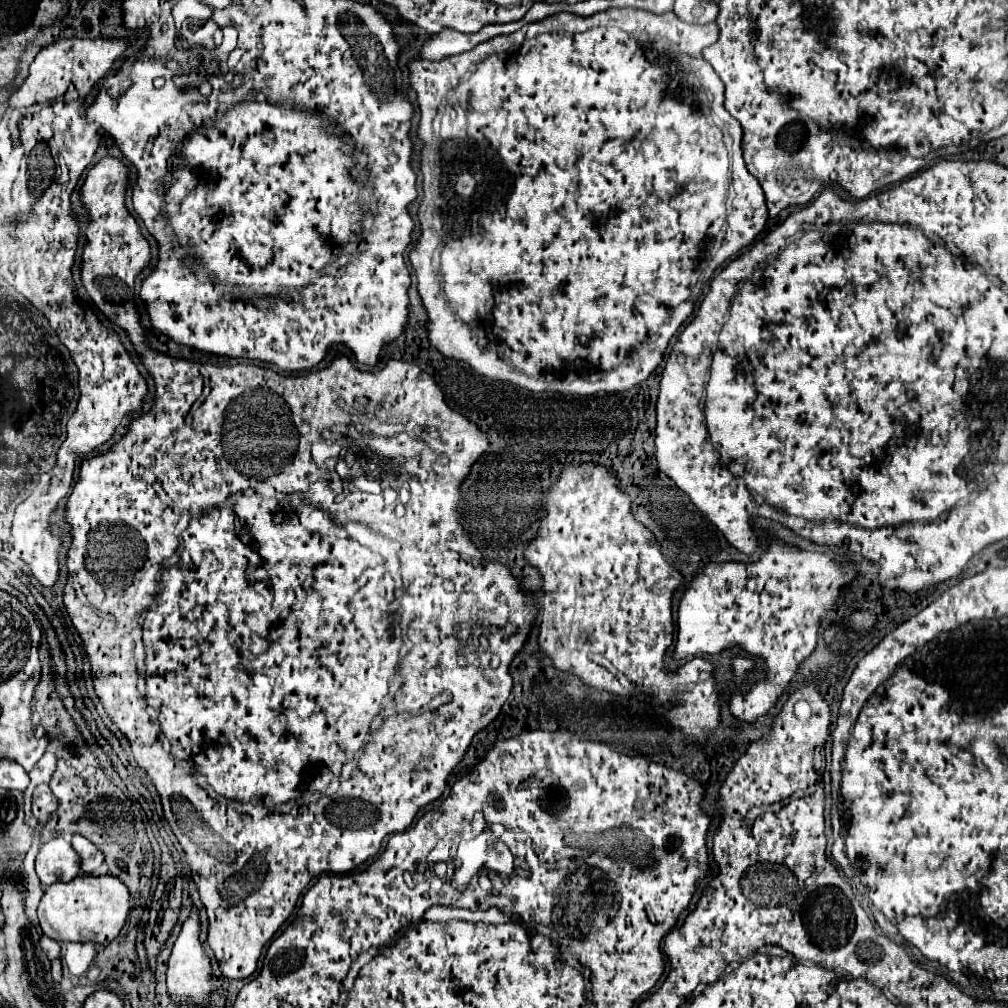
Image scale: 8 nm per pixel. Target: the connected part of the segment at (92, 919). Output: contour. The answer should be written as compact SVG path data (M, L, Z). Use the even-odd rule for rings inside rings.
M79 873L69 883L53 883L41 897L38 906L39 927L51 939L63 943L97 943L109 945L121 931L131 911L127 887L113 875L89 875Z

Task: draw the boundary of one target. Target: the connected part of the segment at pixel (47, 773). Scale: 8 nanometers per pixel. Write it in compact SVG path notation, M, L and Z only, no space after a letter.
M47 751L47 753L43 755L43 759L41 759L39 763L36 763L34 767L31 769L31 771L29 771L28 775L30 777L30 783L27 789L31 789L31 795L25 795L24 791L24 801L23 801L24 808L25 808L25 799L27 799L27 797L32 797L33 789L35 789L37 785L43 783L48 784L49 781L51 781L51 777L53 777L53 771L55 771L55 763L57 763L57 757L55 757L55 755L51 753L51 751Z

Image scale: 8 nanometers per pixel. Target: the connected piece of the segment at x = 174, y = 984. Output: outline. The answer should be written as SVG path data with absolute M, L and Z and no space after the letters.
M191 911L173 945L167 969L167 989L173 1001L191 1001L197 1005L203 1005L211 995L211 963L199 943L199 911Z

